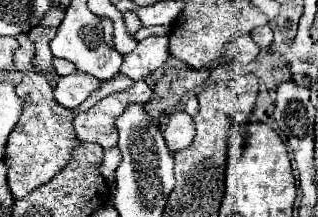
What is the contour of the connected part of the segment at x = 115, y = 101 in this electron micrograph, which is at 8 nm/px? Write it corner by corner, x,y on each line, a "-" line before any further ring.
139,80
135,82
131,88
123,90
123,92
117,92
117,94
111,94
107,98
103,98
99,104
95,104
93,108
89,108
87,112
81,112
75,116
75,134
81,142
97,142
101,148
103,148
103,162
101,162
101,174
105,176
107,184
113,184
115,180
115,170
121,162
121,154
117,150
117,130
115,130
115,118
129,106
129,102
147,102
151,98
151,88

